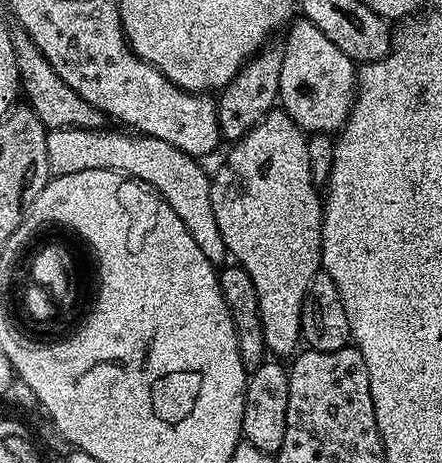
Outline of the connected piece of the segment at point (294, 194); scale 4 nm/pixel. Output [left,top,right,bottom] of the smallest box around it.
[210,109,324,357]

